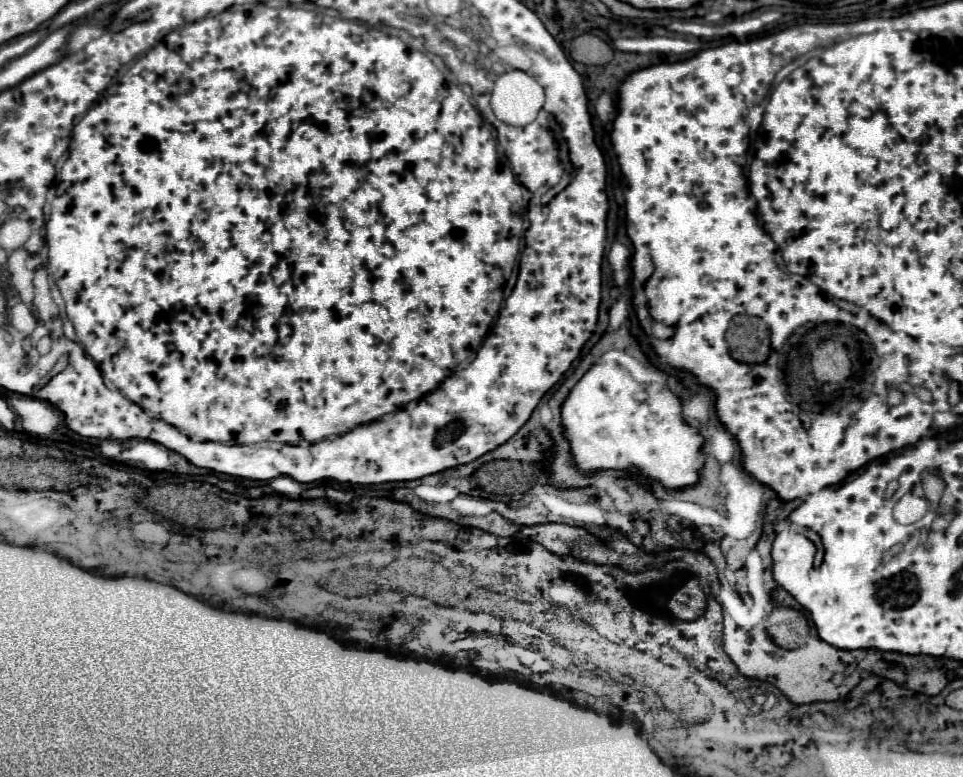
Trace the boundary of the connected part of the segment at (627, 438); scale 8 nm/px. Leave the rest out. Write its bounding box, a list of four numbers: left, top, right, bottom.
[561,364,703,490]

